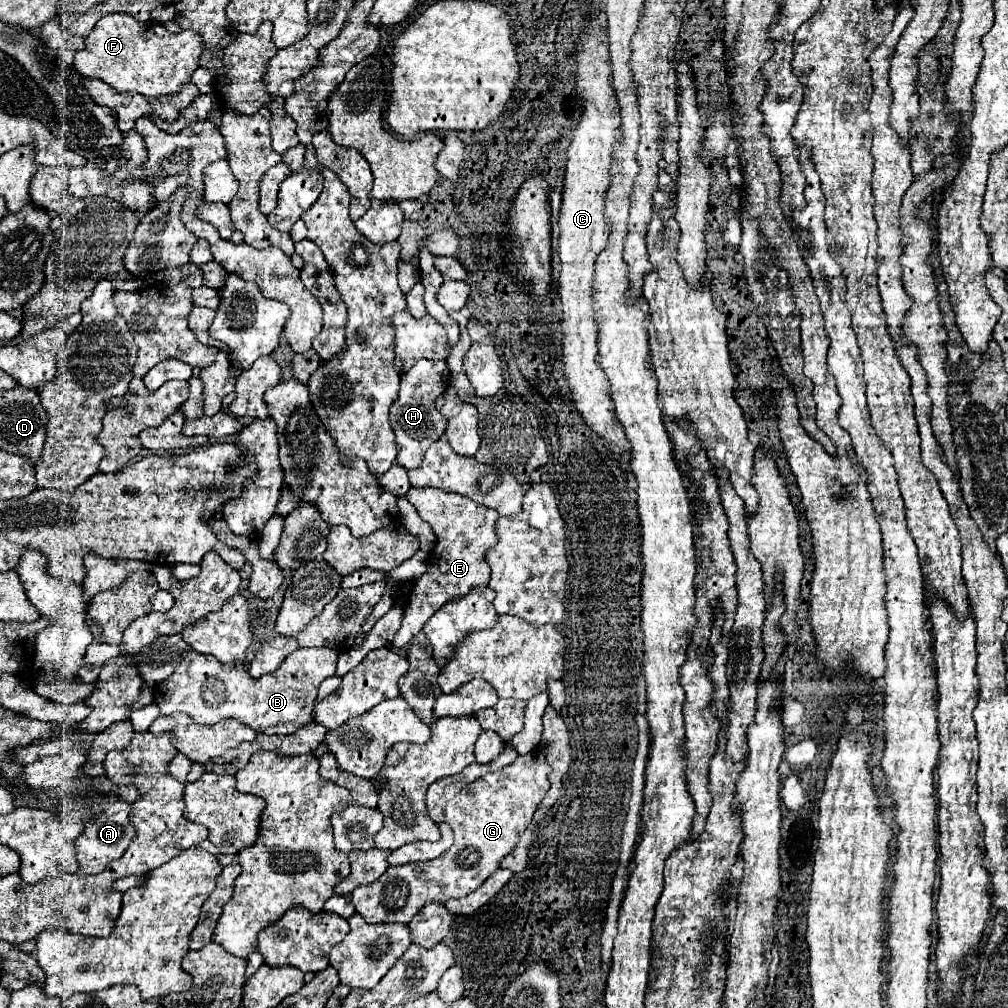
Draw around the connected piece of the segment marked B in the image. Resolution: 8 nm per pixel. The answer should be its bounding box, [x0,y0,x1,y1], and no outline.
[153,648,339,734]

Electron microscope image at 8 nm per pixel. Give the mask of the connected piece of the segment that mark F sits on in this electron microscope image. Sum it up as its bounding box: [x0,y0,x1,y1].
[73,14,203,96]

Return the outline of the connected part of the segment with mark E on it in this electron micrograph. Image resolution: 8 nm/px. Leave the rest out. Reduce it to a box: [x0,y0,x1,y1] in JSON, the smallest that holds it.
[391,488,499,648]

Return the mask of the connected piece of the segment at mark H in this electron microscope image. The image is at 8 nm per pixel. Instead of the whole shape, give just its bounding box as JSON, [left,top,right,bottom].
[391,360,451,470]

